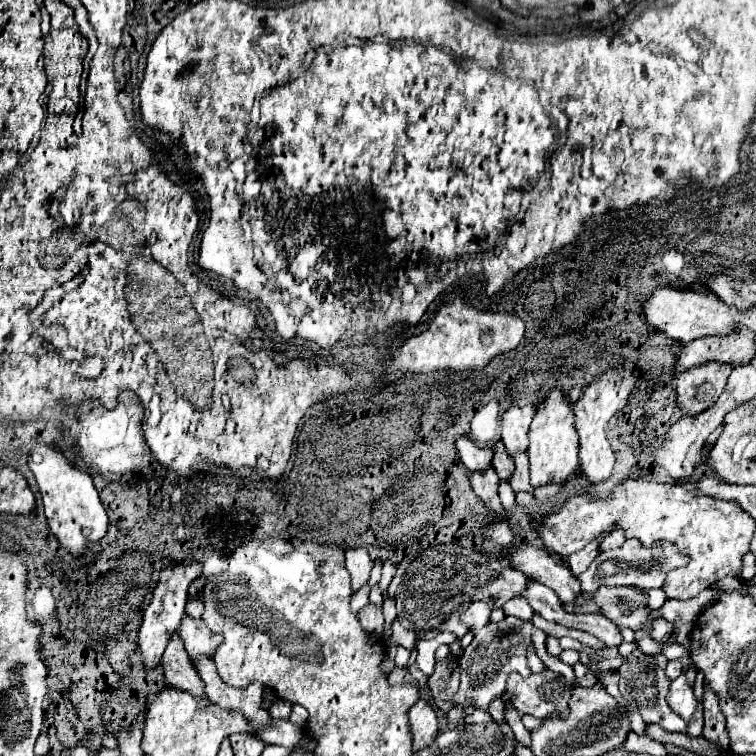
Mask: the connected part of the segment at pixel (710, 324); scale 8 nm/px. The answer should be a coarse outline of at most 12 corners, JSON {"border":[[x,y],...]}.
{"border":[[657,286],[643,312],[679,344],[719,334],[719,298]]}

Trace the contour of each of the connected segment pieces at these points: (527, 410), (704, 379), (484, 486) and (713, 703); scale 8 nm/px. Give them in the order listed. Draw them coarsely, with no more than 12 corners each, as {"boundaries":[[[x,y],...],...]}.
{"boundaries":[[[511,404],[501,420],[509,456],[529,446],[533,406]],[[699,364],[681,372],[677,404],[697,414],[721,396],[731,366]],[[495,468],[469,472],[471,488],[485,506],[501,512]],[[703,688],[703,736],[721,750],[729,748],[719,698]]]}

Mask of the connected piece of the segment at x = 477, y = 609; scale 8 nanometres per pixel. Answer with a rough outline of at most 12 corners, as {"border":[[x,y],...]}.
{"border":[[491,600],[473,602],[461,622],[477,632],[489,624]]}

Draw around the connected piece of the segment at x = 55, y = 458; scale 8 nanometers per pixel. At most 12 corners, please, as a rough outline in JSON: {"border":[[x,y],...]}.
{"border":[[57,448],[29,466],[49,528],[79,556],[109,528],[87,472]]}

